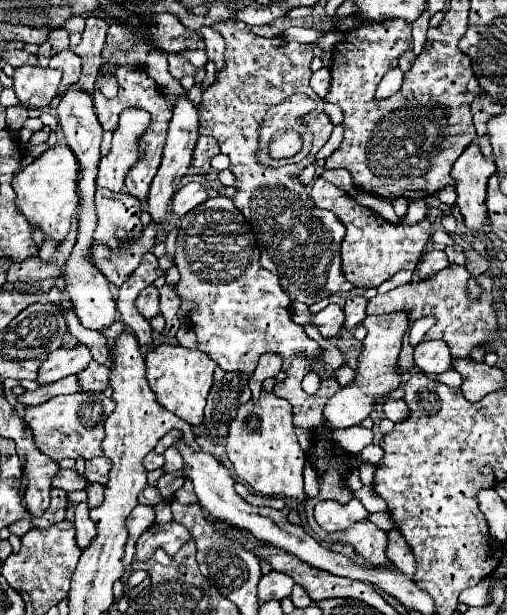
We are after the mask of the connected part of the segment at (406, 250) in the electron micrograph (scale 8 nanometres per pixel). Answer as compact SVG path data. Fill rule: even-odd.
M323 177L315 179L311 187L311 197L315 201L315 207L333 211L347 229L343 245L341 245L341 259L343 259L345 279L353 283L355 287L359 289L379 287L397 271L417 267L417 261L421 259L421 253L431 237L431 223L427 219L415 225L393 225L385 221L381 215L377 215L375 211L371 211L369 207L359 205L351 195L337 189Z

